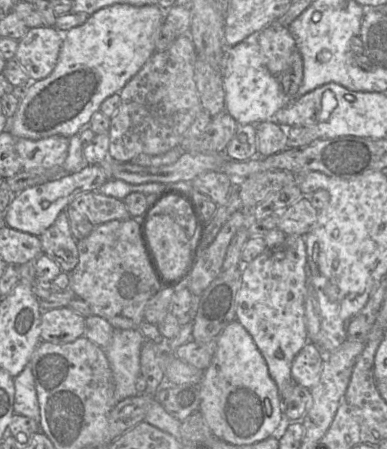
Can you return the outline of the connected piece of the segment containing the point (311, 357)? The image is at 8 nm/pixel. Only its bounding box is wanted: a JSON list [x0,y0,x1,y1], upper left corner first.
[291,342,324,389]

